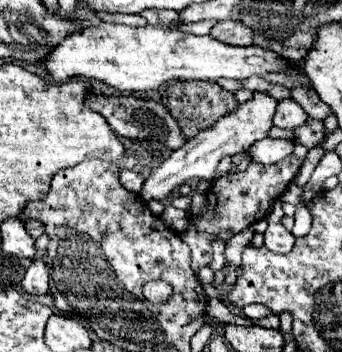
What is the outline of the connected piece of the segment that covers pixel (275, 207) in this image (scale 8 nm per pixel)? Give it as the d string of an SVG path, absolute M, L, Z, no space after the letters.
M280 199L272 205L272 210L267 216L268 227L266 234L264 234L264 244L268 250L272 250L276 254L288 254L294 246L294 236L281 223L282 216L284 216L281 207Z

